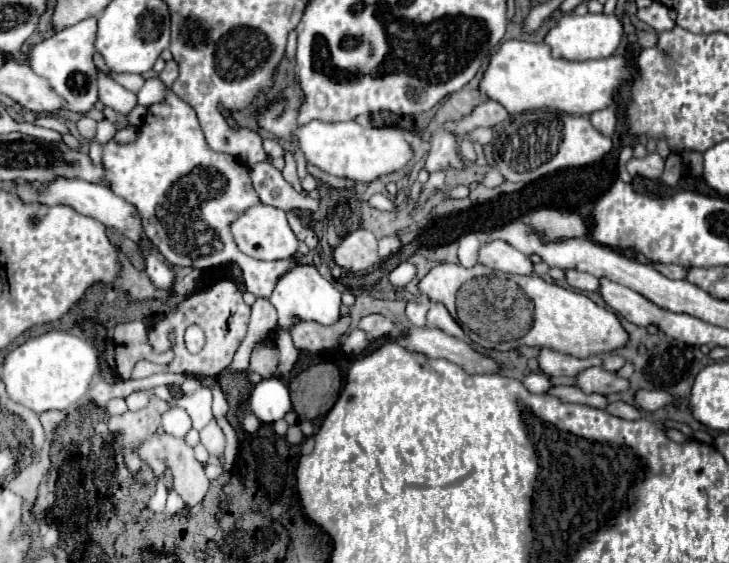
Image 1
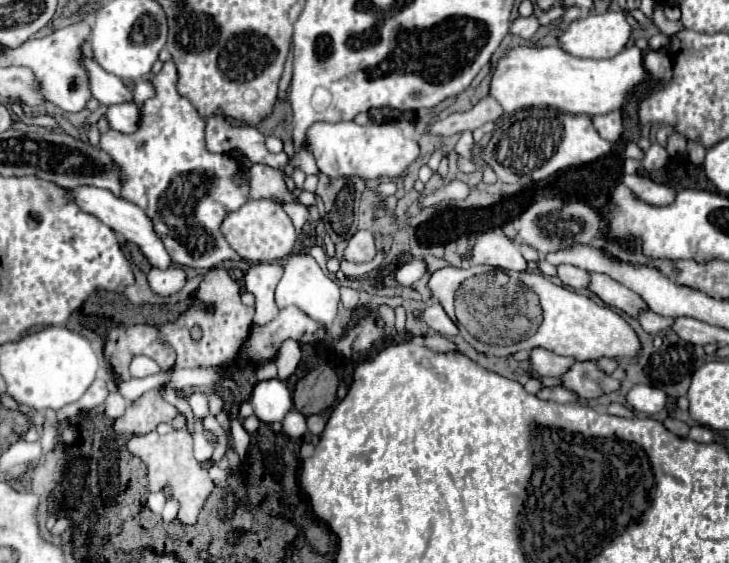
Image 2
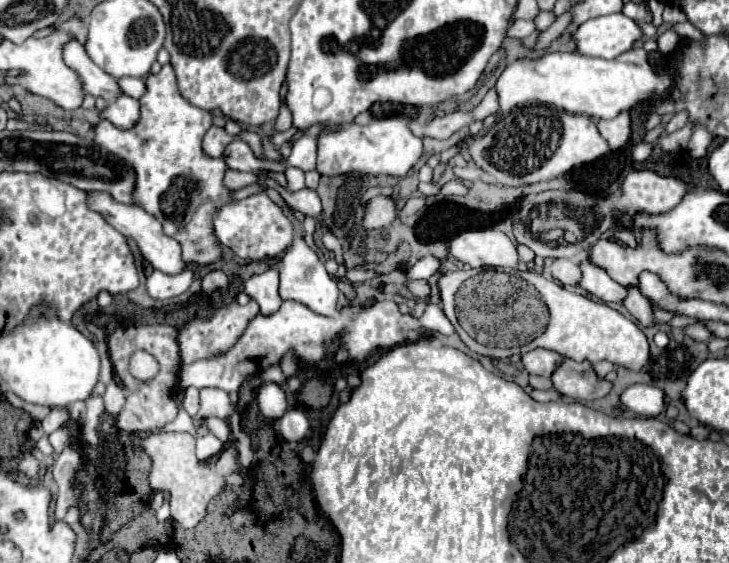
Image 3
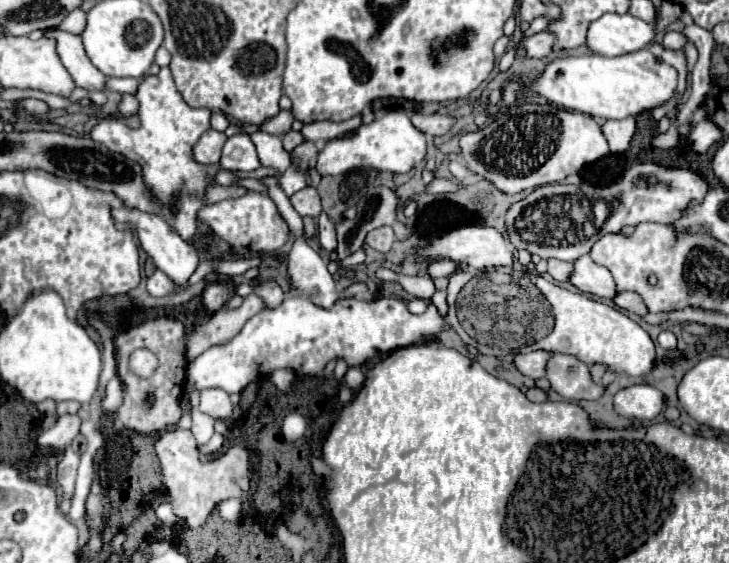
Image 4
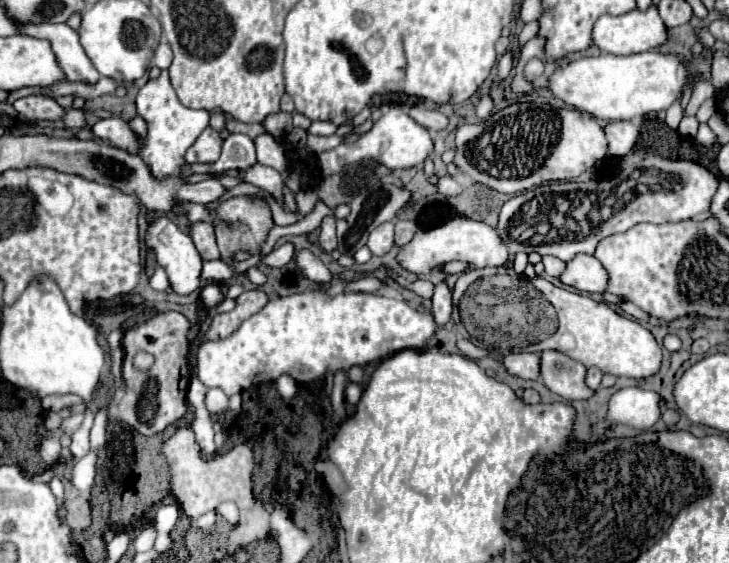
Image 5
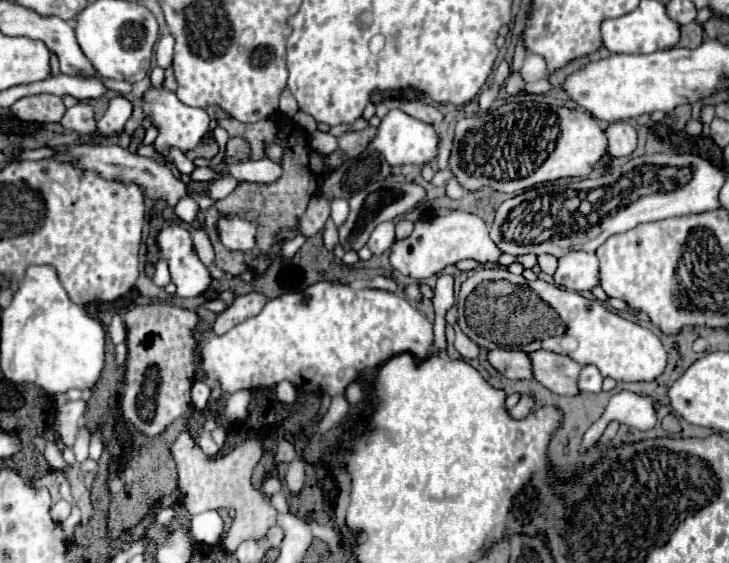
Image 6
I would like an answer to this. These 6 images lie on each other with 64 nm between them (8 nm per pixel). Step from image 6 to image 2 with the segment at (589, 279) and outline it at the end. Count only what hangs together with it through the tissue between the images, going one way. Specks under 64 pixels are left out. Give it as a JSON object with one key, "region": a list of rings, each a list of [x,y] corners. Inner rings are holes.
{"region":[[[590,274],[590,284],[588,288],[608,306],[614,306],[614,308],[620,308],[624,310],[626,314],[630,316],[638,316],[640,310],[648,308],[644,304],[644,300],[632,292],[630,288],[622,286],[620,282],[614,282],[612,278],[606,278],[606,274]]]}

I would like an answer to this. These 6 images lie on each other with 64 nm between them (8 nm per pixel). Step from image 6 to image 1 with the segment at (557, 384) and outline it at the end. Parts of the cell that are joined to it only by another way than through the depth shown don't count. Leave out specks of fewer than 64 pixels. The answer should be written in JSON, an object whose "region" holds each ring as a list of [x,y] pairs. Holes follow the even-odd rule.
{"region":[[[590,366],[582,372],[576,374],[576,386],[586,392],[586,394],[602,394],[608,396],[612,392],[622,392],[628,388],[628,380],[604,370],[604,368],[596,368]]]}

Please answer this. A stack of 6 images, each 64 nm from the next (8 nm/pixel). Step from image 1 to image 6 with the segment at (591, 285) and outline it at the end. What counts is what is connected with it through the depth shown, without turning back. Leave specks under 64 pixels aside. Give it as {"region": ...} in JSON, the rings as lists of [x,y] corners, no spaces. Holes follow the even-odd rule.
{"region":[[[542,254],[542,256],[538,256],[538,266],[540,266],[542,272],[554,274],[554,270],[556,270],[556,258],[552,254]]]}

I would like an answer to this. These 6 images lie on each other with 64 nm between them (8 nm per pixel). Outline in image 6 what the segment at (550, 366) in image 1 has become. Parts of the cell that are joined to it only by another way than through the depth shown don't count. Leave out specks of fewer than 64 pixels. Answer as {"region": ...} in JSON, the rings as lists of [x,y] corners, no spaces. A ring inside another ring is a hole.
{"region":[[[494,348],[488,352],[488,362],[506,378],[532,378],[530,360],[520,350]]]}

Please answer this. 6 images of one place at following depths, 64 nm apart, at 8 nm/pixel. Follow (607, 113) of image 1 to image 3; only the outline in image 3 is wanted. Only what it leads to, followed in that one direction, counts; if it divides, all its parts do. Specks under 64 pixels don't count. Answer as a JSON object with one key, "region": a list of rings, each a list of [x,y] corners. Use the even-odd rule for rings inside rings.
{"region":[[[622,112],[620,116],[612,118],[612,120],[600,120],[598,130],[602,134],[602,138],[608,142],[608,146],[612,150],[620,150],[628,144],[630,140],[630,114]]]}

